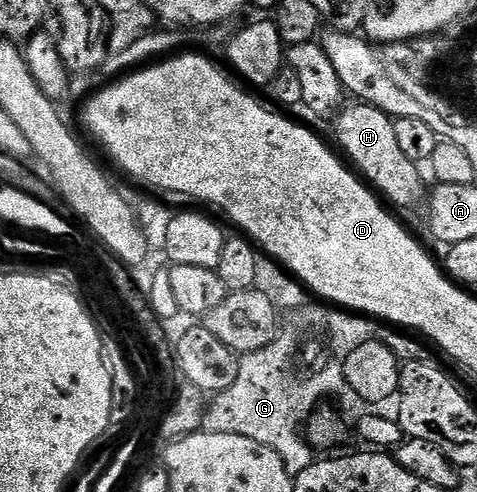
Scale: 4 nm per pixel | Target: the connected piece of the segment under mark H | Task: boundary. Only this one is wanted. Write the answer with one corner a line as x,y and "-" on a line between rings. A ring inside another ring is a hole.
345,104
334,117
336,137
344,148
343,156
359,170
363,180
381,198
389,197
396,205
416,205
420,200
421,204
426,197
426,189
424,193
424,185
420,182
421,166
415,161
406,159
398,138
394,136
393,118
372,105
351,104

